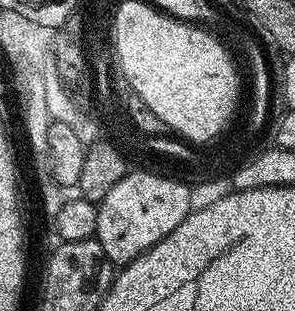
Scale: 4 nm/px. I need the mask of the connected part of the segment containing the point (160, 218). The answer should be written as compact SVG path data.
M129 170L106 193L106 197L98 203L98 225L94 238L104 250L104 258L109 264L123 265L146 253L164 235L172 233L171 228L184 220L189 211L193 210L193 189L187 182L183 184L169 183L169 180L155 179L156 171Z

